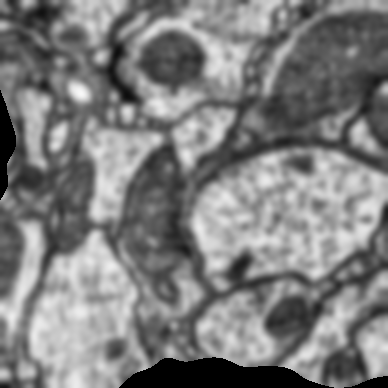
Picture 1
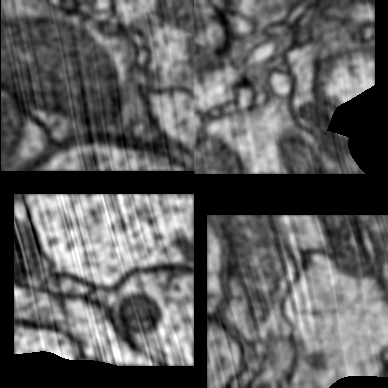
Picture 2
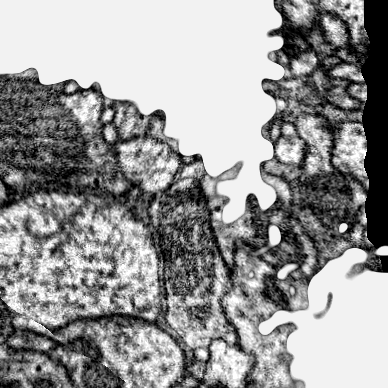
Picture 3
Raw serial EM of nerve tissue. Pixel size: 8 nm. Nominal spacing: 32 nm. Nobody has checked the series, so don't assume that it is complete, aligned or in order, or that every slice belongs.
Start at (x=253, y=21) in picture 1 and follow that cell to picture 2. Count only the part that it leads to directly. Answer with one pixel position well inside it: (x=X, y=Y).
(x=166, y=14)

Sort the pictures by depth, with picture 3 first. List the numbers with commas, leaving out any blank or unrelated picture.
3, 2, 1

